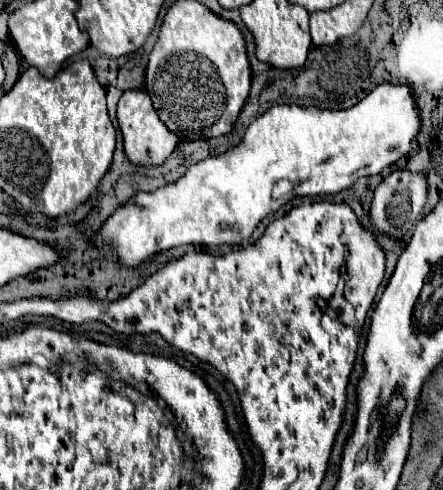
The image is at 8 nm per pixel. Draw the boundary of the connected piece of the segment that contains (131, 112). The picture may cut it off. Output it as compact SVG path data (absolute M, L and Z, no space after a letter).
M131 89L121 95L117 105L117 119L125 141L125 155L135 165L159 165L177 147L177 137L161 123L145 89Z

